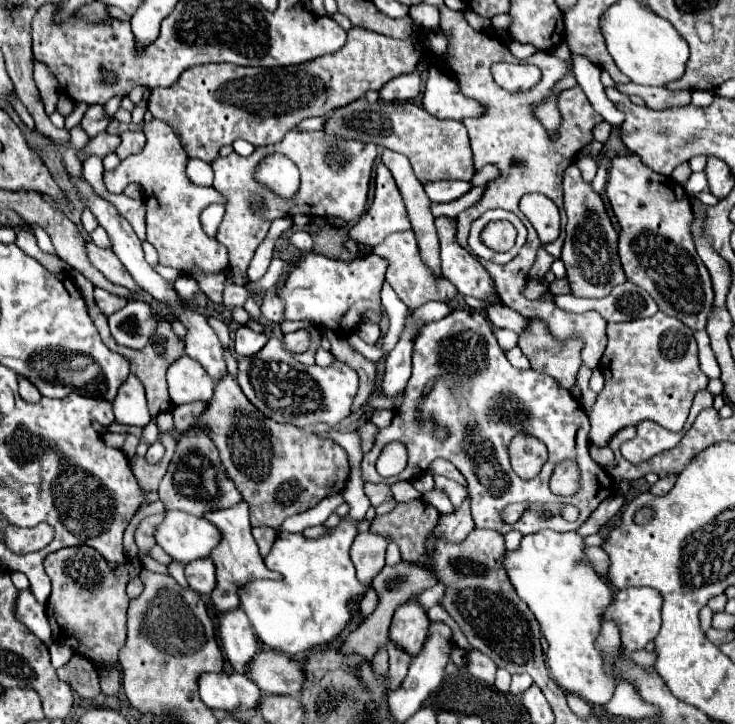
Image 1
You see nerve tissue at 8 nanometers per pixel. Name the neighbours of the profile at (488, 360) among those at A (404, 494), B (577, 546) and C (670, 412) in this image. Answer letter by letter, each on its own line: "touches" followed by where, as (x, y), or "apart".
A: touches (400, 481)
B: touches (550, 529)
C: touches (588, 428)

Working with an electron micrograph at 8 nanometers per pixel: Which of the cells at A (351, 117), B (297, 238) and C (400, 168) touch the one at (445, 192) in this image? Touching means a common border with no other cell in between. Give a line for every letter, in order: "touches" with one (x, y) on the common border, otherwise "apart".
A: touches (447, 180)
B: apart
C: touches (426, 194)

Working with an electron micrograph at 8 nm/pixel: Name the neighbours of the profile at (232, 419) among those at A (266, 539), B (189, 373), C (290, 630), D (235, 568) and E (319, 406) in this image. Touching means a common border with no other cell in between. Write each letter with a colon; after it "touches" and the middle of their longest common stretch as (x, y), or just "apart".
A: touches (266, 526)
B: touches (213, 391)
C: touches (347, 460)
D: touches (248, 513)
E: touches (262, 412)

